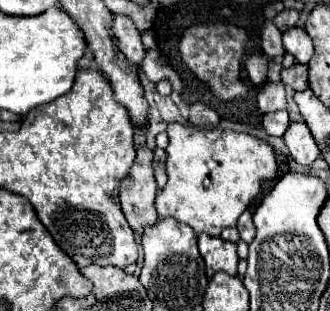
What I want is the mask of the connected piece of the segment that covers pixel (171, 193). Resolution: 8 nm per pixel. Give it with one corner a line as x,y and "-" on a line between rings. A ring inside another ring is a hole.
183,123
167,127
167,185
159,191
155,207
159,217
175,217
193,231
219,237
225,227
235,227
239,215
259,195
261,183
277,179
273,147
249,133
231,129
195,131

